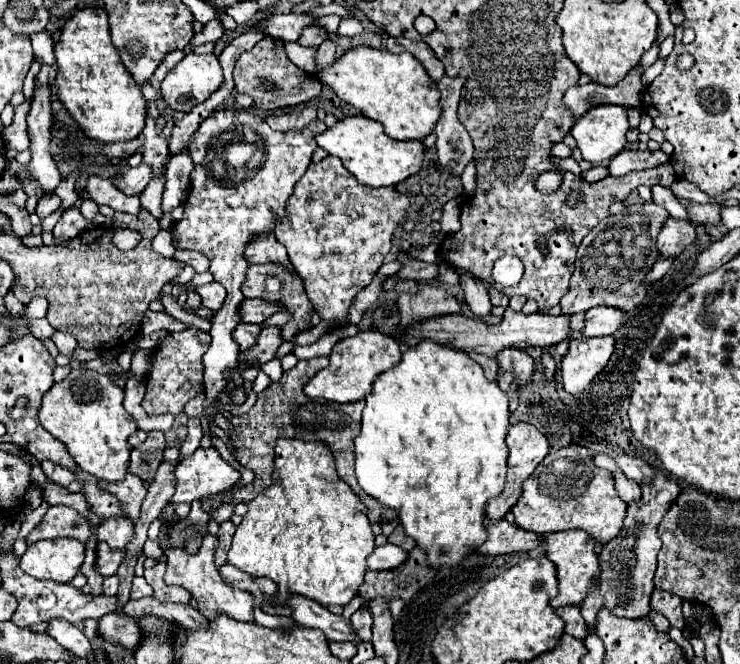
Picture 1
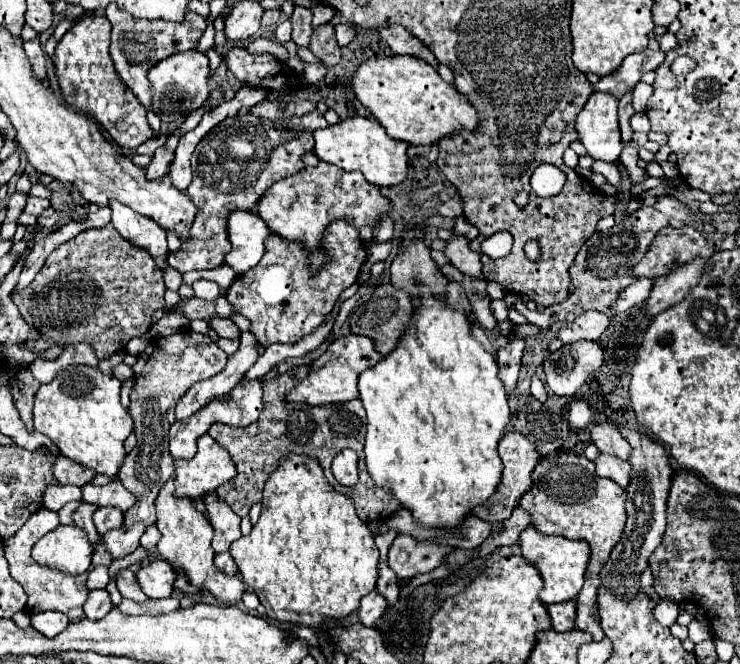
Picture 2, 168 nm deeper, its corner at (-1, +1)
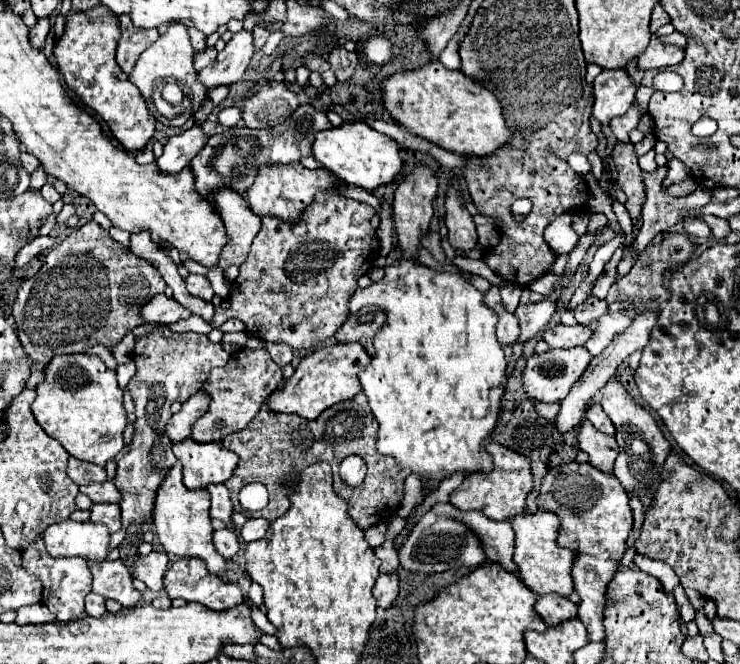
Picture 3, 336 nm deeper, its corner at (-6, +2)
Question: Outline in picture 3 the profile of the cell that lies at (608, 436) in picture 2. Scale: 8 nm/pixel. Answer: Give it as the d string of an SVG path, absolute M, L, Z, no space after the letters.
M594 402L594 404L590 406L590 410L586 412L586 418L588 418L588 420L594 424L594 428L600 430L602 434L616 436L616 428L614 428L614 424L612 424L610 418L604 414L604 410L602 410L602 406L600 406L598 402Z

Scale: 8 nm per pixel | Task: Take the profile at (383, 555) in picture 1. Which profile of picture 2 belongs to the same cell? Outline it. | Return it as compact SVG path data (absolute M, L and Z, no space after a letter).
M397 535L393 545L389 547L387 563L401 579L411 579L419 573L437 569L451 551L451 545L435 543L431 539L415 541L409 535Z

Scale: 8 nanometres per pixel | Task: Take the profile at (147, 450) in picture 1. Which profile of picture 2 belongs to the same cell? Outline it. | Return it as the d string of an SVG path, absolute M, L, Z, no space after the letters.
M183 331L167 337L151 339L145 351L137 355L137 363L133 365L133 379L135 385L131 389L131 407L129 415L135 421L135 435L137 445L135 449L125 457L123 465L119 467L117 479L123 483L123 487L135 495L137 503L125 511L125 521L121 529L107 531L103 535L107 551L111 551L113 559L125 557L133 553L139 547L139 537L145 533L147 527L155 523L155 497L165 485L165 481L175 473L173 457L167 449L169 439L169 423L165 417L165 411L169 407L175 407L177 401L185 395L185 391L195 385L197 381L209 379L225 369L227 355L209 339L209 335L199 335L193 331Z

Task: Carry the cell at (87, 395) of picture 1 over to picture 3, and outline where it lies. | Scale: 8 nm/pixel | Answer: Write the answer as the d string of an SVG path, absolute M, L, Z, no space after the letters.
M90 354L56 356L46 366L46 380L36 388L32 414L36 422L44 428L44 432L54 440L58 440L64 446L64 450L74 458L80 458L98 466L106 466L110 460L118 458L118 454L124 448L124 428L128 424L128 418L122 406L122 390L116 382L116 370L106 368L98 356L90 356Z

